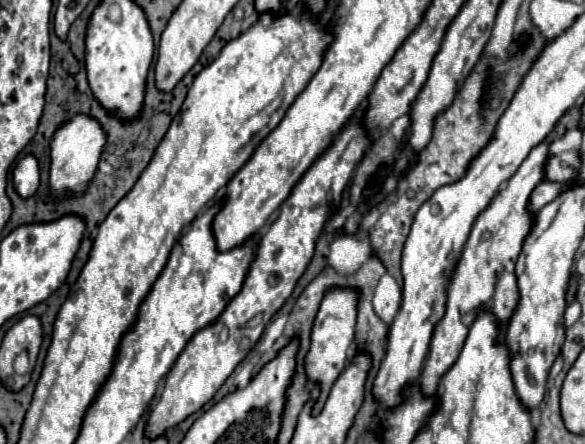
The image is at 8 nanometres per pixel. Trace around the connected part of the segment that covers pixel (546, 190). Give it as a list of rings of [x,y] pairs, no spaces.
[[[541,182],[529,196],[529,212],[537,212],[541,210],[545,204],[549,204],[563,188],[567,188],[567,184],[557,184],[557,182]]]

